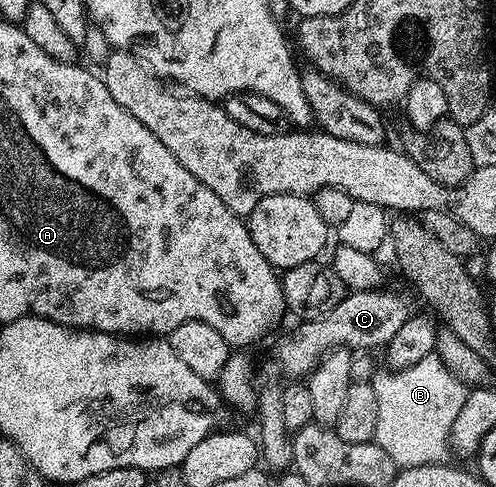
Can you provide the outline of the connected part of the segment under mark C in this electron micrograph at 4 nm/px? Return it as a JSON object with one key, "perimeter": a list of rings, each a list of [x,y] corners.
{"perimeter":[[[385,287],[364,290],[363,292],[347,291],[342,301],[337,302],[332,307],[330,313],[320,320],[303,320],[298,324],[299,328],[291,336],[282,336],[278,340],[278,345],[274,348],[274,360],[279,368],[289,379],[298,380],[307,377],[315,367],[322,361],[322,357],[334,348],[379,348],[385,349],[387,344],[392,342],[392,338],[399,333],[400,326],[412,315],[410,304],[398,292],[386,292]]]}

